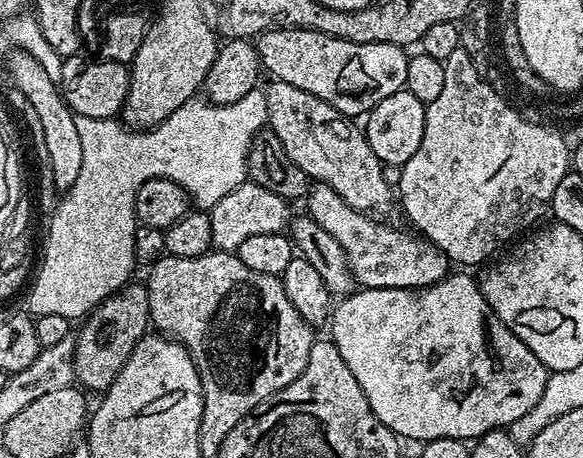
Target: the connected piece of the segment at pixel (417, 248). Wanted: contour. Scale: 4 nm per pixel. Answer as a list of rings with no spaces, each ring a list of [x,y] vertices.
[[[321,184],[313,185],[306,195],[307,202],[307,217],[322,224],[322,228],[326,228],[326,232],[330,232],[330,236],[334,236],[338,244],[342,244],[352,269],[352,277],[361,287],[370,290],[421,290],[424,286],[433,286],[448,277],[450,259],[427,238],[411,238],[404,230],[395,230],[392,226],[379,226],[380,222],[375,217],[356,211],[334,188]]]

